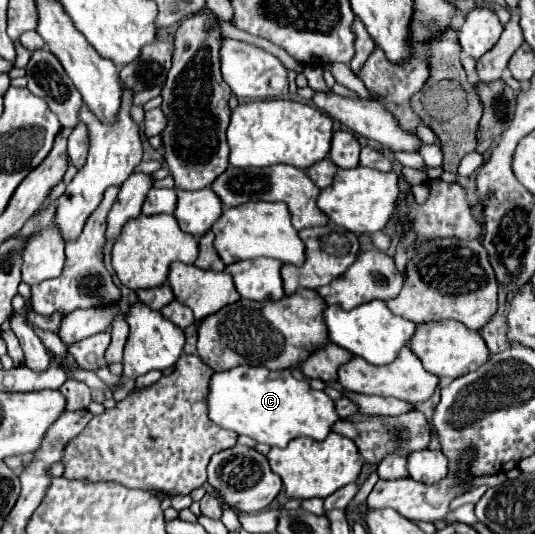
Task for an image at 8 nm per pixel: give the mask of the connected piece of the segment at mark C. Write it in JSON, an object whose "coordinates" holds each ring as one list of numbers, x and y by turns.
{"coordinates":[[236,366,232,370,214,372,206,406,214,424,278,448,284,448,298,436,324,440,330,426,338,420,334,402,324,392,312,390,308,380,296,380,290,370,268,370,256,366]]}

